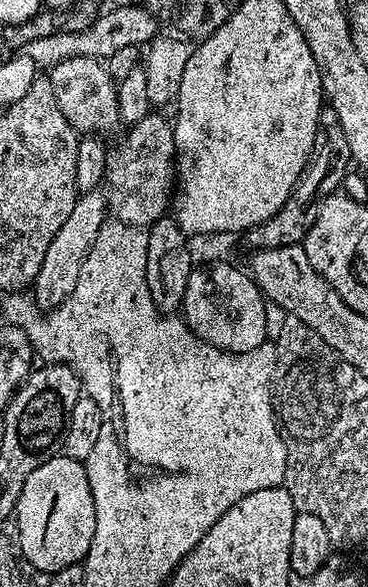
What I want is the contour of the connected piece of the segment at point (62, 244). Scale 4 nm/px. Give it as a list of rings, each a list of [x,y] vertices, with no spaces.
[[[95,189],[77,196],[69,218],[66,223],[62,223],[58,235],[54,235],[50,248],[46,251],[46,259],[42,259],[42,267],[38,267],[34,282],[34,301],[39,308],[41,305],[44,311],[54,310],[72,294],[78,283],[78,275],[81,274],[82,263],[89,258],[93,241],[107,217],[107,198],[101,190]]]

